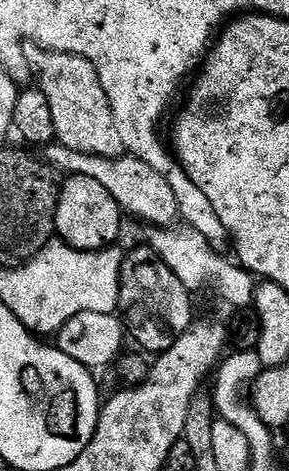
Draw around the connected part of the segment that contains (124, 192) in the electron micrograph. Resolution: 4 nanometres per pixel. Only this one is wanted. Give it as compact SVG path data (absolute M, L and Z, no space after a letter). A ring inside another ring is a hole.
M51 144L45 147L44 158L55 171L63 170L63 175L83 174L92 176L92 180L100 180L100 184L104 184L104 188L112 192L112 196L127 215L135 214L146 222L154 222L150 224L158 228L170 228L177 223L174 221L178 218L180 203L176 200L168 180L164 180L164 176L156 172L156 168L148 168L148 164L144 164L141 157L97 158L91 154L72 152L72 148L61 144Z

